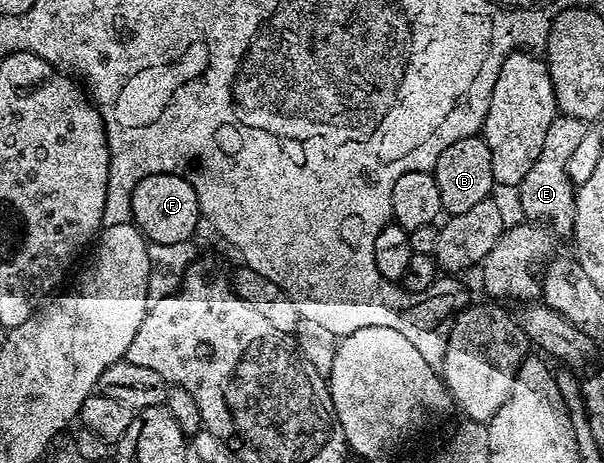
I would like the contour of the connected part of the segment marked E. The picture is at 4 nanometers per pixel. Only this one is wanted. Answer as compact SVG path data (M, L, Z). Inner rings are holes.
M561 113L554 116L552 125L548 125L548 134L544 137L544 149L540 149L540 157L536 157L536 165L528 169L524 181L518 184L516 194L518 203L527 220L533 221L547 229L555 236L573 236L576 221L576 184L570 179L568 161L572 153L576 153L580 141L584 141L584 133L588 127L583 120L568 117Z

